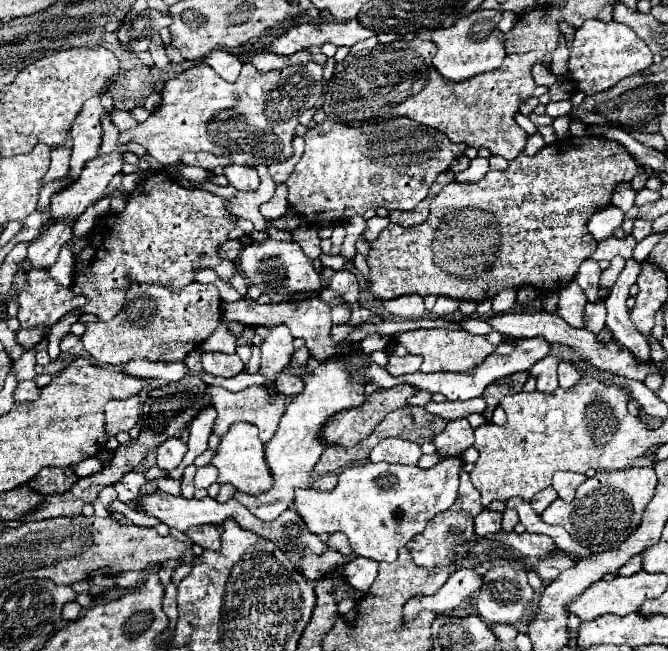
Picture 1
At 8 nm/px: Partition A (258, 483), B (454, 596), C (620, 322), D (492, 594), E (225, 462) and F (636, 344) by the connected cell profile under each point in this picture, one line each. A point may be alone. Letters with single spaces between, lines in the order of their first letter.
A E
B
C F
D

